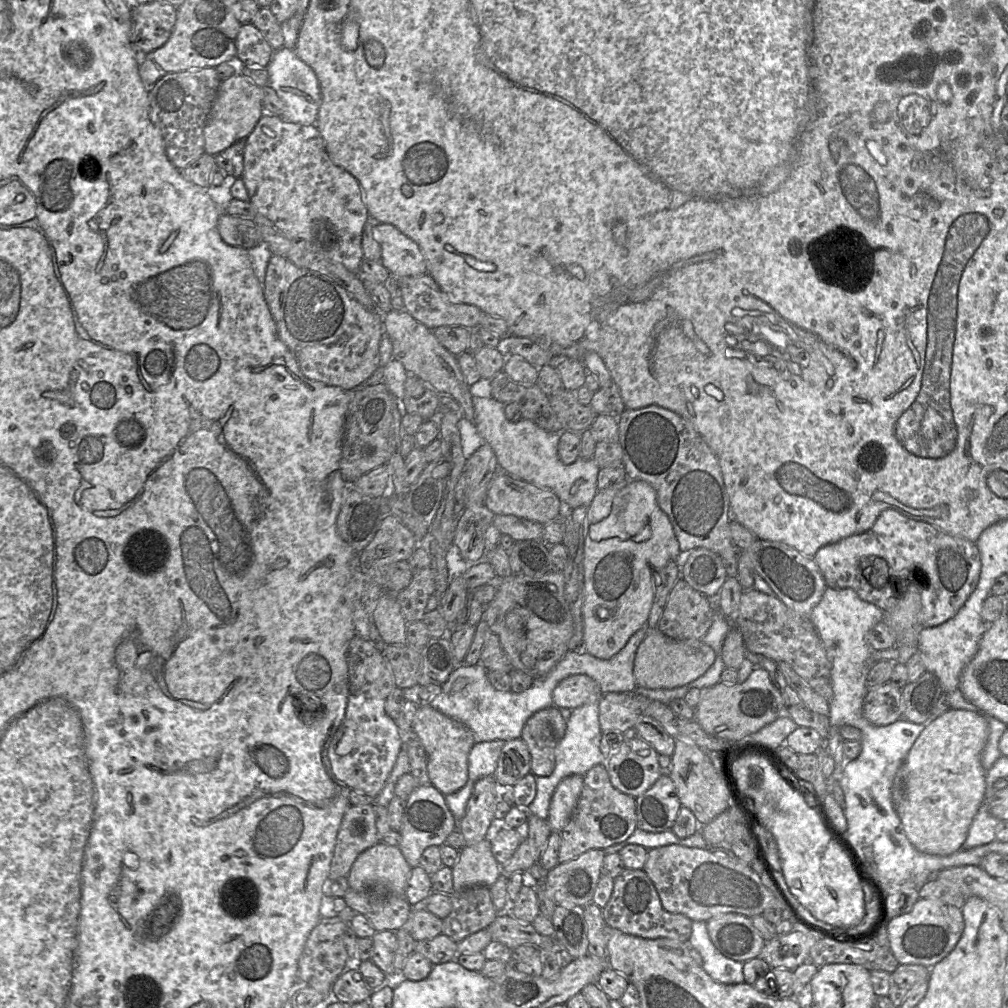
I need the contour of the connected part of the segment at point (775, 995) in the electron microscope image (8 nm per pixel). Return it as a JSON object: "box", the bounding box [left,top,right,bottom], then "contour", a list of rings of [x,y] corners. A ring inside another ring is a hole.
{"box":[752,968,794,1000],"contour":[[[769,968],[752,986],[772,999],[782,1000],[794,997],[793,971],[786,968]]]}

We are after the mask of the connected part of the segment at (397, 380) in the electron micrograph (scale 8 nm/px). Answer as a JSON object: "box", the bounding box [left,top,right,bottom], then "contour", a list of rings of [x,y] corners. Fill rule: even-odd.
{"box":[349,357,407,402],"contour":[[[393,357],[384,368],[379,366],[366,381],[357,385],[349,392],[354,393],[367,386],[383,382],[393,395],[395,401],[401,402],[405,396],[404,382],[406,381],[406,377],[407,370],[400,361]]]}

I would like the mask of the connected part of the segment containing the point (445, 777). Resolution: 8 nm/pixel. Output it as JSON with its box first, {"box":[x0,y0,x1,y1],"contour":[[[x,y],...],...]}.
{"box":[412,703,476,795],"contour":[[[422,703],[418,707],[412,730],[425,749],[431,785],[443,795],[453,794],[464,787],[468,780],[468,756],[476,743],[472,731],[463,723],[432,708],[428,703]]]}

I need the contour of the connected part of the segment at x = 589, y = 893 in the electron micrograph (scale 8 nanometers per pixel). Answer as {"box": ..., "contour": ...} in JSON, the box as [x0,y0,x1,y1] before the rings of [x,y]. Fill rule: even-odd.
{"box":[544,849,605,906],"contour":[[[592,849],[548,871],[544,881],[547,894],[556,905],[585,906],[592,902],[605,853]]]}

